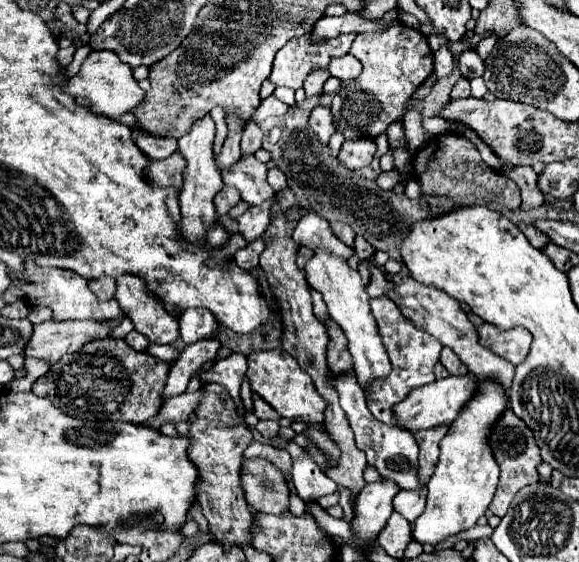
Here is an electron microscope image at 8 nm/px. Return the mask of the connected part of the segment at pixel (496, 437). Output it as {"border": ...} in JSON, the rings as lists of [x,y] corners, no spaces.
{"border":[[[507,405],[503,415],[493,423],[491,427],[491,433],[489,433],[489,447],[493,449],[493,457],[495,461],[499,463],[500,467],[500,477],[499,485],[497,486],[497,491],[495,492],[495,497],[489,505],[489,509],[503,517],[509,509],[509,503],[513,499],[513,495],[523,489],[525,485],[531,485],[531,483],[539,483],[539,473],[537,473],[537,467],[543,463],[541,455],[539,455],[539,447],[533,439],[533,433],[531,429],[523,423],[523,419],[519,419],[511,407]]]}

